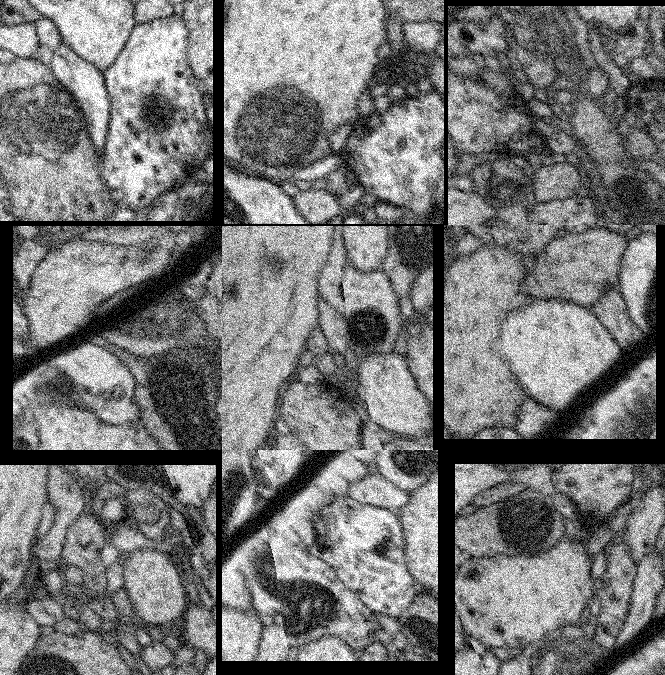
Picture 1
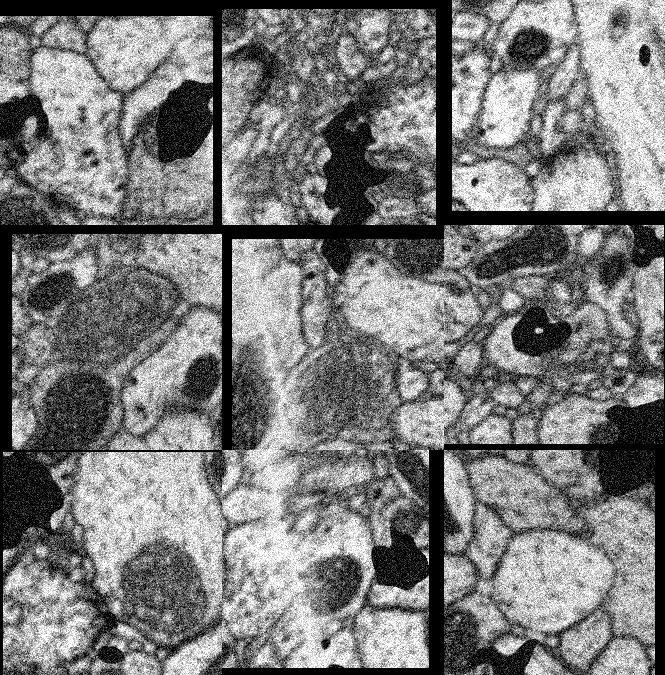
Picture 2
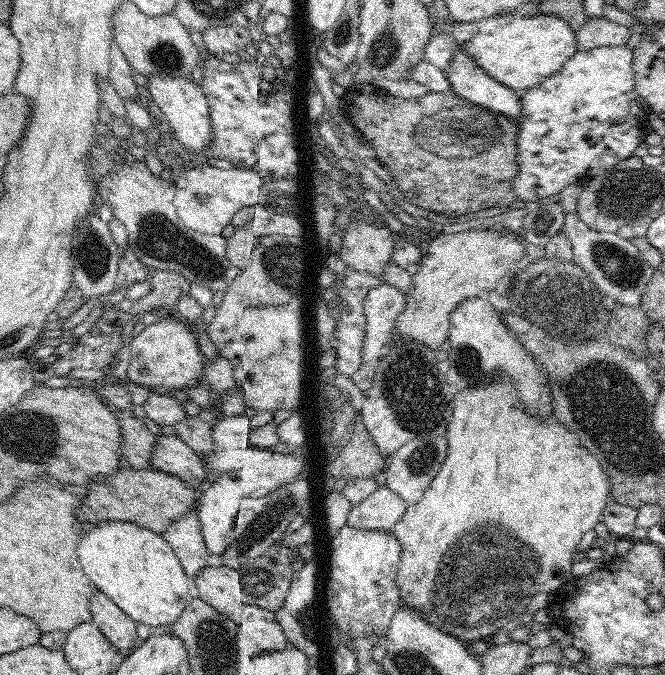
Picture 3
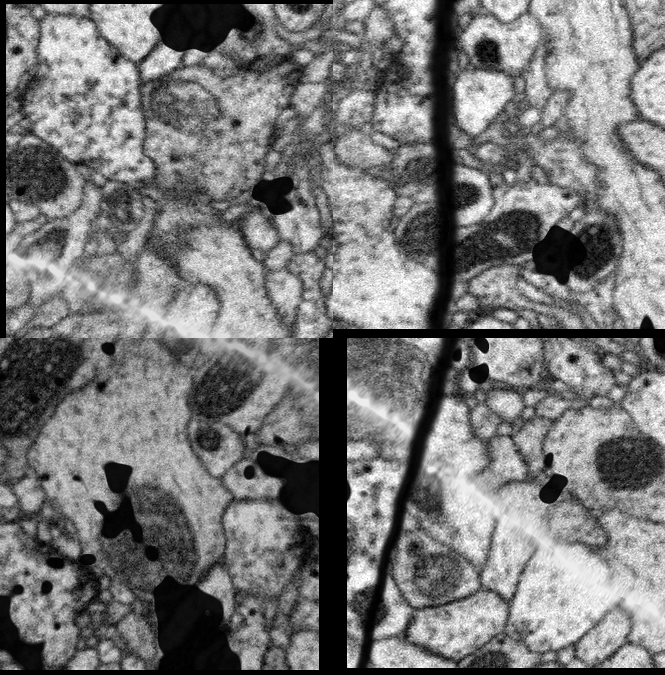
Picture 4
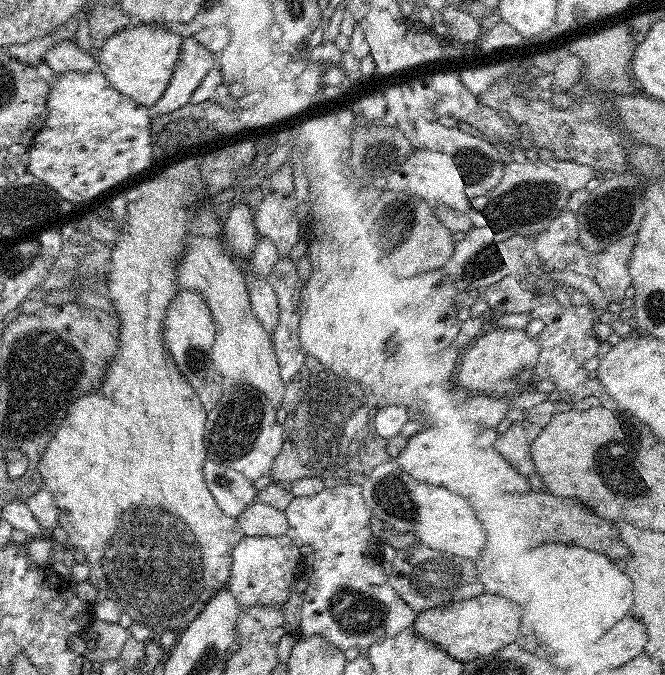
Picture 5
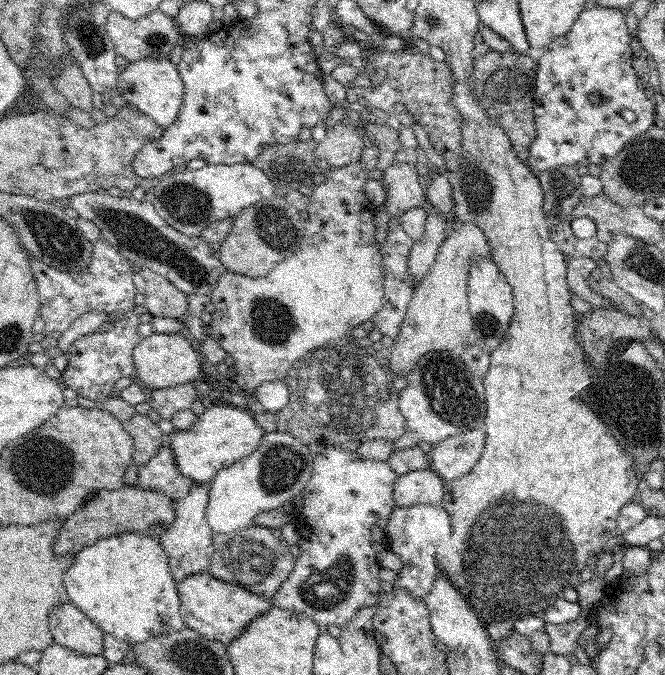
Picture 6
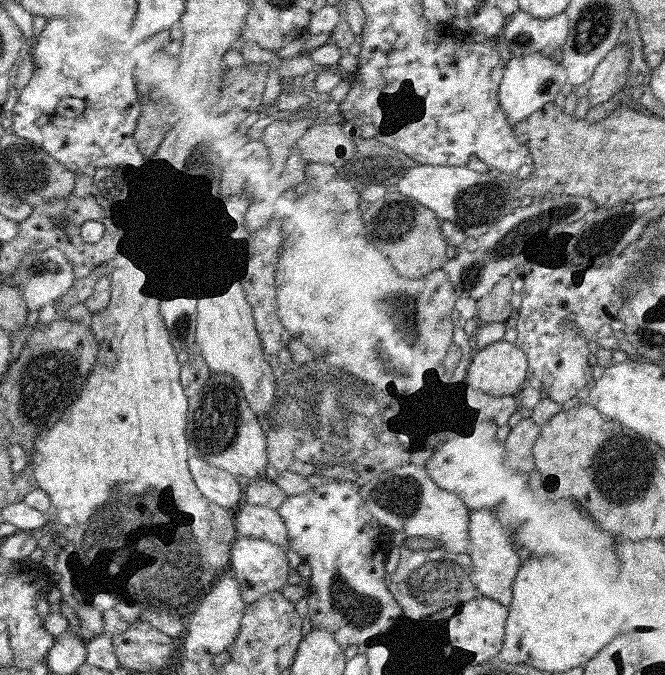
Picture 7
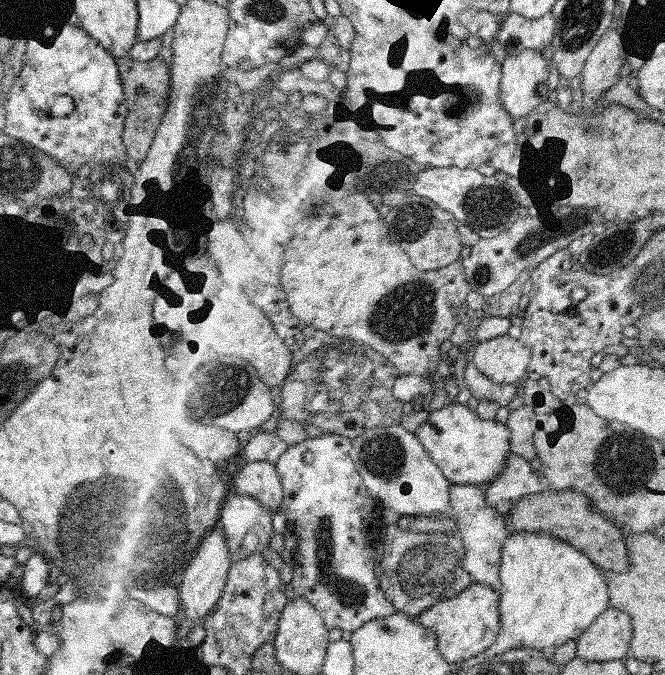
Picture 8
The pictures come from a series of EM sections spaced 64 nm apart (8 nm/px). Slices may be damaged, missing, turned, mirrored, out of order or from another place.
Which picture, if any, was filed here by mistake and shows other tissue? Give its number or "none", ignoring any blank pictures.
none

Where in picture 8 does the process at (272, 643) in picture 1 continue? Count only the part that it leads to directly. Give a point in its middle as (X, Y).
(339, 667)

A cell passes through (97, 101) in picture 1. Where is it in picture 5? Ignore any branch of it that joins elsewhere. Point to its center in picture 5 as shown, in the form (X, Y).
(194, 65)

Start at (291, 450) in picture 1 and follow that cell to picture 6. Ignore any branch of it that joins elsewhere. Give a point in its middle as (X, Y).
(224, 434)

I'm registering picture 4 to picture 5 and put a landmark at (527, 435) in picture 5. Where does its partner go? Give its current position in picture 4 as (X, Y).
(540, 429)

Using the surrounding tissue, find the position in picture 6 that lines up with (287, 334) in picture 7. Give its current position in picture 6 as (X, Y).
(376, 320)

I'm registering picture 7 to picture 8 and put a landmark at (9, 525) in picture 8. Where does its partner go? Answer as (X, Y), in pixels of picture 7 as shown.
(36, 512)

